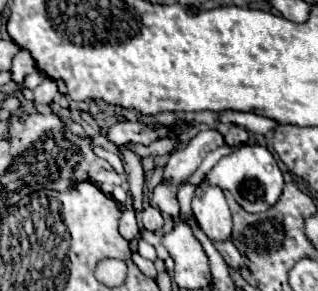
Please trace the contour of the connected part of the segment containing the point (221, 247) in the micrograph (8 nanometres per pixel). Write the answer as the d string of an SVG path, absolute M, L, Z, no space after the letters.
M227 240L227 242L213 242L215 246L217 246L217 250L219 250L219 254L225 258L225 262L227 262L227 266L229 268L233 268L233 270L243 270L245 268L245 256L233 246L233 242L231 240Z

